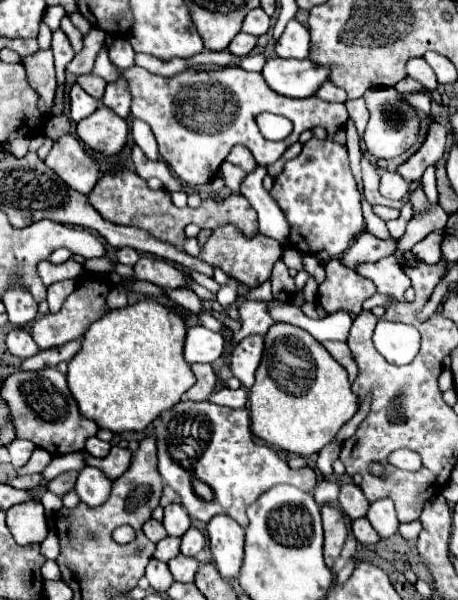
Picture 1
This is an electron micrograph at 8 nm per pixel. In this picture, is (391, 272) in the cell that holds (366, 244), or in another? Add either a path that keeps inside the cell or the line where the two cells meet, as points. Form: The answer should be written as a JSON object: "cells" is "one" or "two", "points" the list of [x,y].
{"cells":"two","points":[[354,269],[356,265],[367,262],[378,262],[379,260],[381,260],[381,258],[385,258],[385,256],[393,255]]}

